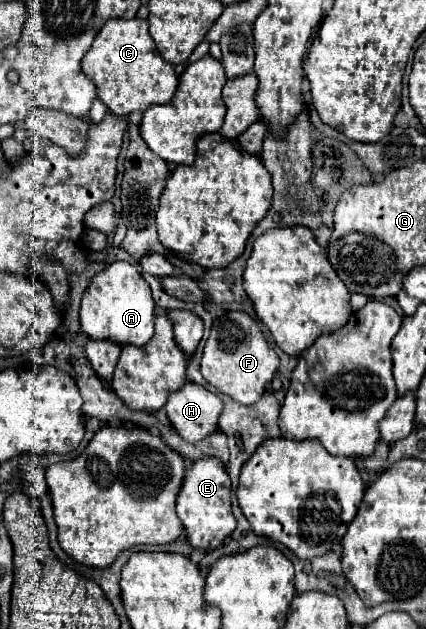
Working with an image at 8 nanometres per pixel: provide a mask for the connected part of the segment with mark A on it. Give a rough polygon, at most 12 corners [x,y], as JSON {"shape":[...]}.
{"shape":[[130,262],[94,274],[80,328],[144,346],[154,334],[150,286]]}

